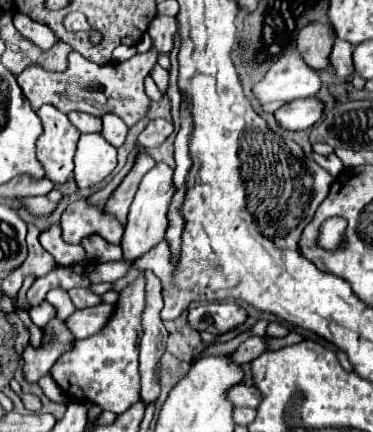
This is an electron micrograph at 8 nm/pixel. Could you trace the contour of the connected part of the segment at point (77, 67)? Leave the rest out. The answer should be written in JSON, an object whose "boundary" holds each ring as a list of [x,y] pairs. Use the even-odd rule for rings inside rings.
{"boundary":[[[156,16],[151,22],[148,34],[153,40],[153,48],[145,54],[135,54],[133,58],[125,62],[111,62],[105,66],[99,66],[87,58],[83,58],[77,52],[71,52],[69,68],[65,72],[49,72],[43,66],[27,66],[19,76],[17,82],[25,94],[25,98],[31,102],[35,110],[39,110],[43,104],[53,104],[61,112],[89,112],[95,116],[103,114],[117,114],[121,116],[127,126],[135,126],[139,120],[143,120],[149,112],[151,98],[145,94],[145,78],[151,72],[151,68],[157,64],[157,58],[161,54],[170,54],[175,48],[175,34],[177,34],[177,20],[173,16]]]}

